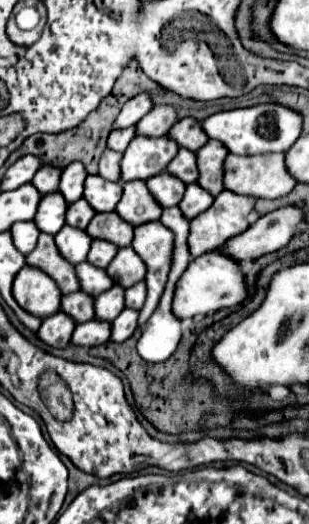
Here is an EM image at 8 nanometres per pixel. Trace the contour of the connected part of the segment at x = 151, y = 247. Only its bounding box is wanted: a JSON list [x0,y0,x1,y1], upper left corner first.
[133,221,173,325]

